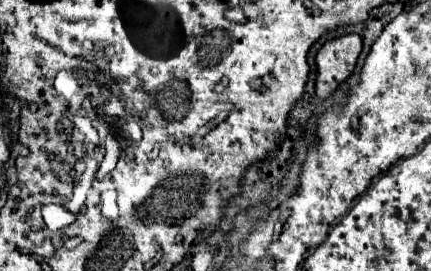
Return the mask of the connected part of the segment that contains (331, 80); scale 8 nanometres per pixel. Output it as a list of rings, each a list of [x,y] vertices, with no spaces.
[[[348,33],[322,45],[316,55],[316,95],[320,99],[330,97],[330,93],[350,77],[360,51],[362,37],[358,33]]]

